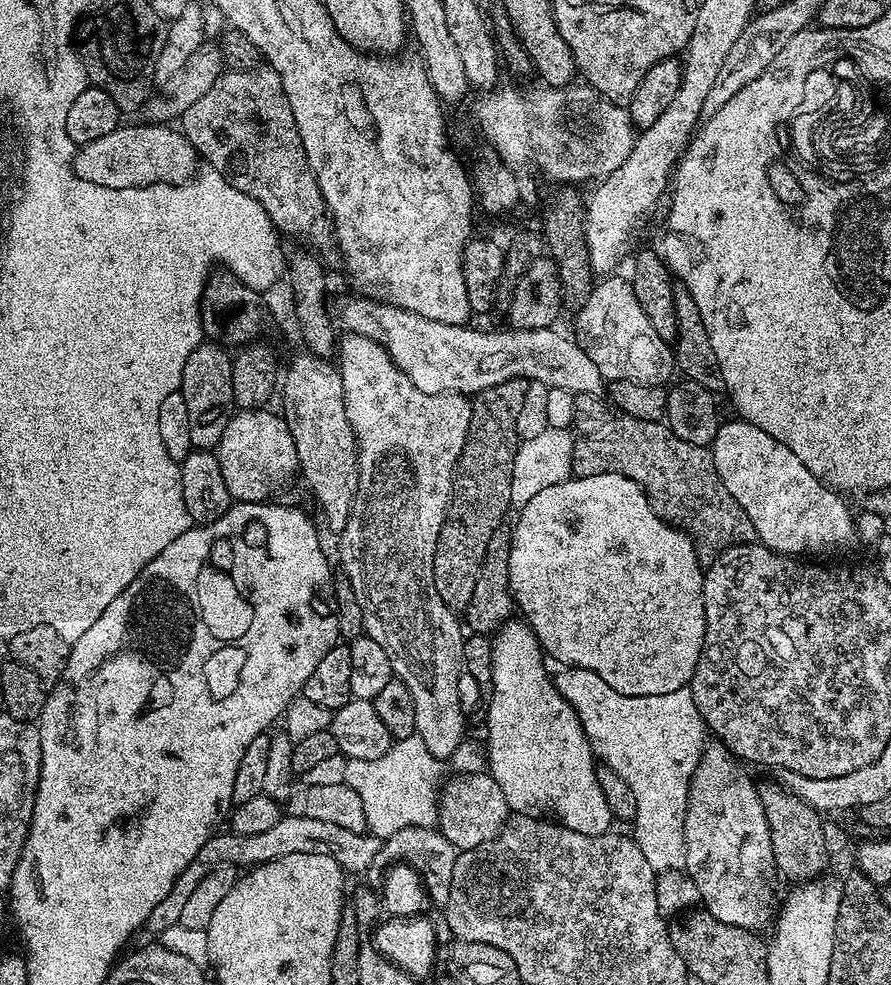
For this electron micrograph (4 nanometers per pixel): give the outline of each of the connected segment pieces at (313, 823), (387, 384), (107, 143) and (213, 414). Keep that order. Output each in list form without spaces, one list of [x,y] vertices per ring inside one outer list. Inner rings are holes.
[[[303,814],[281,815],[280,820],[274,822],[274,826],[270,826],[270,830],[262,834],[239,836],[231,830],[224,831],[212,835],[204,843],[202,850],[194,854],[194,862],[190,862],[190,866],[186,866],[186,870],[178,874],[174,886],[170,886],[170,894],[166,894],[166,898],[162,898],[158,906],[154,906],[146,925],[147,931],[163,934],[180,923],[182,906],[189,900],[190,893],[198,886],[198,882],[202,882],[202,878],[206,878],[206,874],[214,870],[214,866],[231,864],[237,869],[248,870],[255,865],[270,862],[274,858],[287,858],[290,854],[326,854],[334,858],[334,862],[338,862],[338,866],[344,869],[345,873],[367,873],[374,862],[374,854],[378,854],[382,843],[381,837],[345,830],[343,826],[334,826],[334,822],[322,822],[322,818],[310,818]]]
[[[355,334],[345,337],[338,344],[338,367],[346,416],[350,418],[356,439],[358,486],[350,518],[338,534],[339,567],[346,578],[350,578],[354,594],[358,594],[366,635],[386,650],[395,679],[406,682],[406,690],[410,690],[414,697],[416,735],[426,742],[426,750],[430,750],[437,761],[444,762],[447,756],[457,755],[457,748],[466,737],[466,715],[459,700],[465,671],[463,646],[466,632],[461,617],[438,598],[438,590],[434,587],[434,550],[452,500],[452,482],[446,477],[455,469],[462,446],[468,440],[472,400],[454,392],[422,393],[406,373],[396,367],[389,349],[380,340]]]
[[[164,122],[127,124],[75,149],[71,162],[78,178],[107,188],[149,188],[152,184],[182,184],[197,175],[196,147],[183,132]]]
[[[201,342],[186,358],[186,367],[182,370],[182,382],[180,383],[179,392],[182,398],[186,398],[186,414],[190,414],[190,442],[193,449],[212,450],[217,447],[219,440],[222,438],[223,431],[226,430],[227,422],[234,413],[234,382],[232,381],[232,362],[233,357],[228,356],[229,349],[221,346],[216,342]]]

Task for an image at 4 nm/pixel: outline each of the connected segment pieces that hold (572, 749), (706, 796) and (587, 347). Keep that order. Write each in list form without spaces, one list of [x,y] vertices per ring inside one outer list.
[[[509,618],[496,628],[491,637],[492,646],[492,685],[490,687],[490,699],[486,704],[486,715],[488,714],[488,738],[486,737],[487,749],[487,771],[502,786],[502,794],[506,794],[506,802],[513,813],[537,818],[547,818],[555,823],[561,824],[564,828],[574,830],[578,834],[590,834],[591,836],[601,836],[604,832],[613,827],[614,817],[610,810],[610,805],[606,803],[606,794],[602,794],[602,786],[598,786],[596,777],[597,759],[592,754],[592,747],[588,744],[588,739],[584,733],[584,728],[580,724],[578,714],[573,710],[571,704],[558,689],[552,685],[552,680],[548,677],[546,657],[540,647],[538,638],[533,634],[532,629],[520,618]]]
[[[714,740],[705,745],[695,774],[692,775],[691,786],[688,787],[684,818],[684,871],[697,886],[703,909],[712,917],[736,928],[760,932],[773,923],[778,910],[778,898],[776,900],[770,882],[774,866],[773,846],[759,789],[748,775],[741,772],[739,766],[733,753],[720,741]]]
[[[608,274],[595,285],[590,298],[575,313],[575,339],[593,360],[605,381],[633,380],[643,384],[667,385],[677,371],[674,348],[654,330],[631,279]]]

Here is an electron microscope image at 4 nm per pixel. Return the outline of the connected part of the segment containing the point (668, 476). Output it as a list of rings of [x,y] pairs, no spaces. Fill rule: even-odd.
[[[621,415],[617,419],[614,426],[610,426],[610,430],[595,433],[592,436],[580,436],[576,440],[574,446],[574,454],[572,455],[572,471],[577,476],[593,476],[594,474],[622,474],[626,478],[630,478],[648,495],[648,501],[652,504],[652,509],[658,513],[668,524],[673,528],[679,528],[681,532],[687,532],[692,537],[696,545],[696,555],[701,561],[708,562],[713,558],[725,552],[727,548],[731,548],[733,544],[747,544],[756,540],[756,531],[752,525],[752,517],[748,515],[745,508],[738,503],[730,494],[728,485],[720,472],[716,469],[716,457],[711,447],[703,448],[702,446],[693,446],[688,448],[688,442],[682,442],[682,438],[678,438],[678,434],[674,434],[669,430],[667,423],[659,420],[639,420],[638,418],[630,418],[626,415]]]

